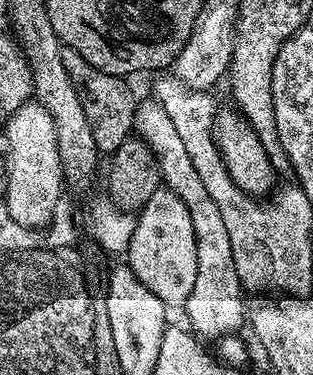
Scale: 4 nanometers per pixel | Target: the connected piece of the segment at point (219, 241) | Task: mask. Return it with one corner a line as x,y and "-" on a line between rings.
156,99
142,100
137,106
133,128
136,136
145,142
147,148
157,156
161,168
161,180
164,188
169,189
191,211
191,223
195,227
195,247
197,248
197,274
195,287
191,287
191,295
183,303
183,309
189,316
188,328
198,338
213,337
220,339
238,332
240,325
247,321
247,304
245,305
241,280
235,271
235,259
231,251
231,238
227,236
227,226
223,224
223,215
219,215
219,207
215,207
215,199
207,195
207,187
203,187
191,158
187,155
187,147
183,147
183,139
175,132
175,125
167,111
163,111

